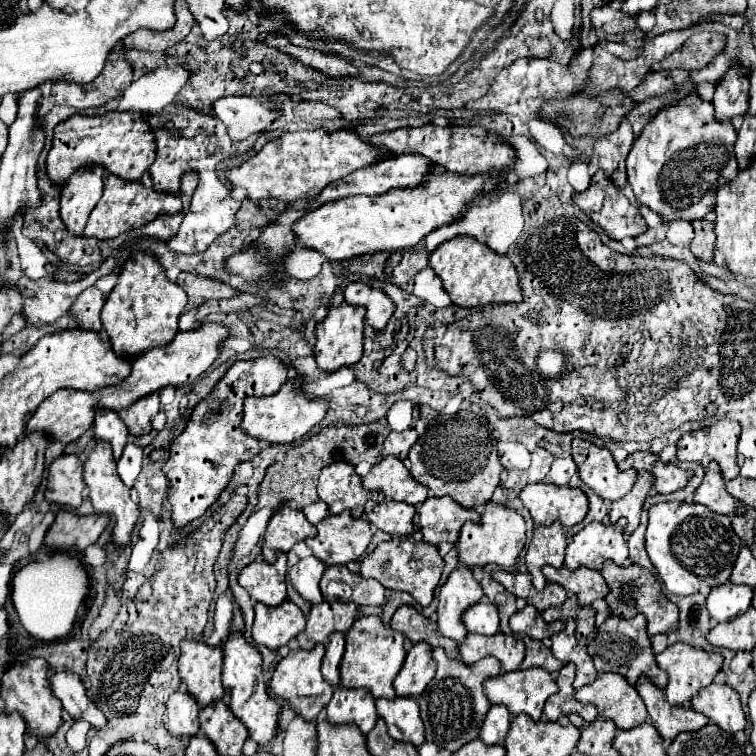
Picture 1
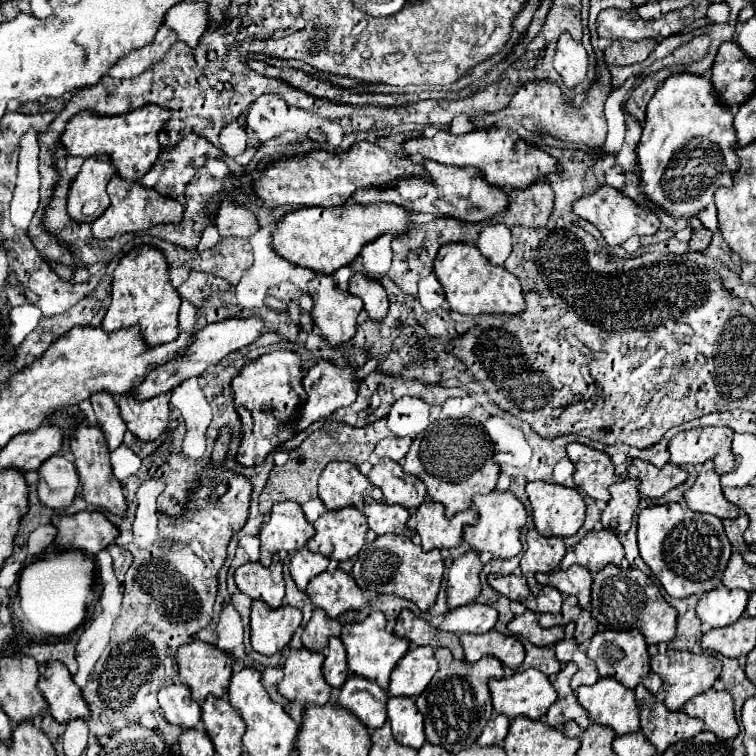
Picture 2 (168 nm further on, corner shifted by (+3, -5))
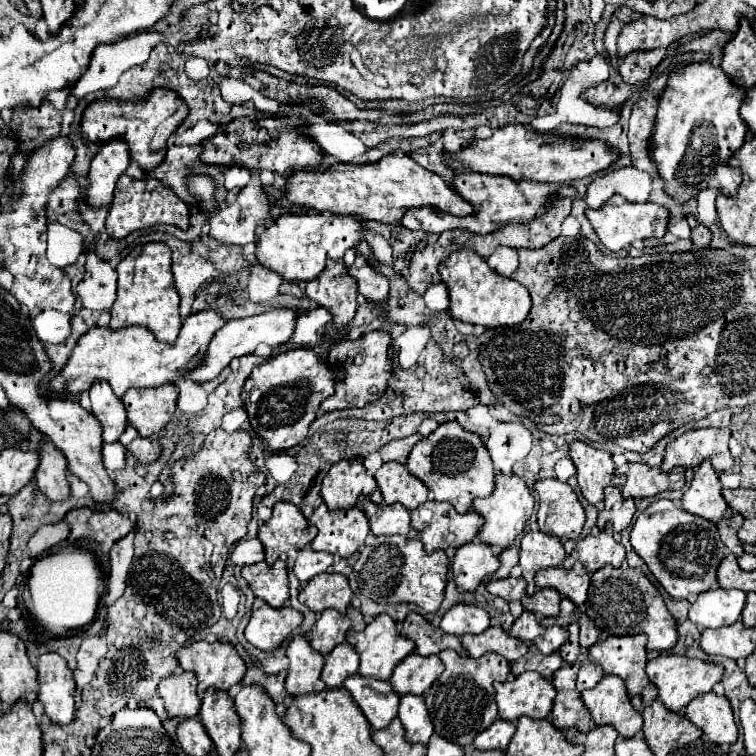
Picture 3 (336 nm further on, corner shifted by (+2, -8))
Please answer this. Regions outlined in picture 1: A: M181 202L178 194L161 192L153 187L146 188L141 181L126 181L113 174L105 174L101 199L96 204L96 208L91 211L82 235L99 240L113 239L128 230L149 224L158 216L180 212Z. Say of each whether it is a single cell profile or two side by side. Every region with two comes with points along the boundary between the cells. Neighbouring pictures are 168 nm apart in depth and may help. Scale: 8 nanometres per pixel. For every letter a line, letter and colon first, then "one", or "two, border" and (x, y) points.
A: one

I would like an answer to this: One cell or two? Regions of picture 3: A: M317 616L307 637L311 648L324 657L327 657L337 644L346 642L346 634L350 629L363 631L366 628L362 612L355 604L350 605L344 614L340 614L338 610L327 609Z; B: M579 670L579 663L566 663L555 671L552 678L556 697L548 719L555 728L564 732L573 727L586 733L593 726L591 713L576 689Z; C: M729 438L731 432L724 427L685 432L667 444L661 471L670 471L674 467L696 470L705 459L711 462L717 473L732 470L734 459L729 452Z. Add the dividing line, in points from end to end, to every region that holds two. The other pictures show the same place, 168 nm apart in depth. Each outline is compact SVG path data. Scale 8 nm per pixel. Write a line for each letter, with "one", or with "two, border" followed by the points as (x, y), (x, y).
A: one
B: one
C: one

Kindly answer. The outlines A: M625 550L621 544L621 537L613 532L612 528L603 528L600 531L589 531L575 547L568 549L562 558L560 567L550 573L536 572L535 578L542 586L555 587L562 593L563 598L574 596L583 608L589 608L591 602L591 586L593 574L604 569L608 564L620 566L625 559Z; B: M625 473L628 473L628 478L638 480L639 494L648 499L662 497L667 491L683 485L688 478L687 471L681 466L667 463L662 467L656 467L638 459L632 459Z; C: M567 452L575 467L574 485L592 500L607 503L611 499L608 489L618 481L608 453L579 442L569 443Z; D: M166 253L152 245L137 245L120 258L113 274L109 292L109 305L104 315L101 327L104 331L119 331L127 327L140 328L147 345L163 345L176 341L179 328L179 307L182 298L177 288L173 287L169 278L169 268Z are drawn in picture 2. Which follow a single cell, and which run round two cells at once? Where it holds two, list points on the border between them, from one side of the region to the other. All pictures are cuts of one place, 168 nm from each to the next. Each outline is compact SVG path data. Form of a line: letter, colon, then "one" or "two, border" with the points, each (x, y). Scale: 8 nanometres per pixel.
A: two, border (559, 568), (564, 570), (576, 563), (585, 566), (592, 574)
B: one
C: one
D: one

